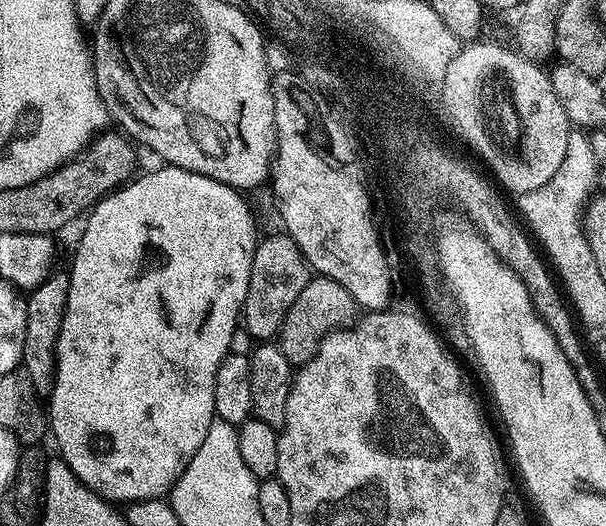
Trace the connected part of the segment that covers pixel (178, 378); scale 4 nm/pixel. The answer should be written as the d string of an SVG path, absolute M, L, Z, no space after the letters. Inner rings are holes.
M159 165L156 171L142 175L100 199L86 216L83 236L75 247L75 256L69 266L69 297L65 301L65 317L61 321L55 346L55 384L49 396L49 431L52 436L55 434L55 443L60 451L58 454L89 490L96 491L102 499L117 505L137 499L164 498L181 473L185 473L197 449L201 449L201 441L205 441L209 425L217 418L213 405L213 385L217 381L221 361L232 350L235 326L238 328L241 323L257 242L255 219L236 188L213 181L201 173L186 171L184 167L170 165Z

